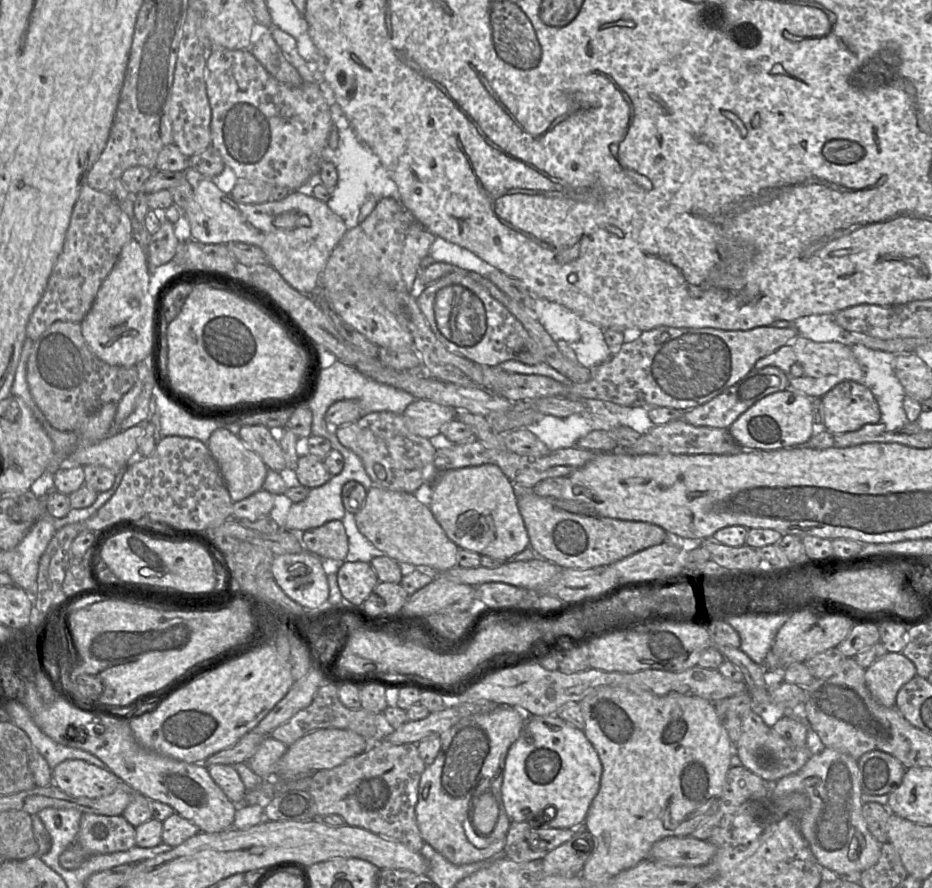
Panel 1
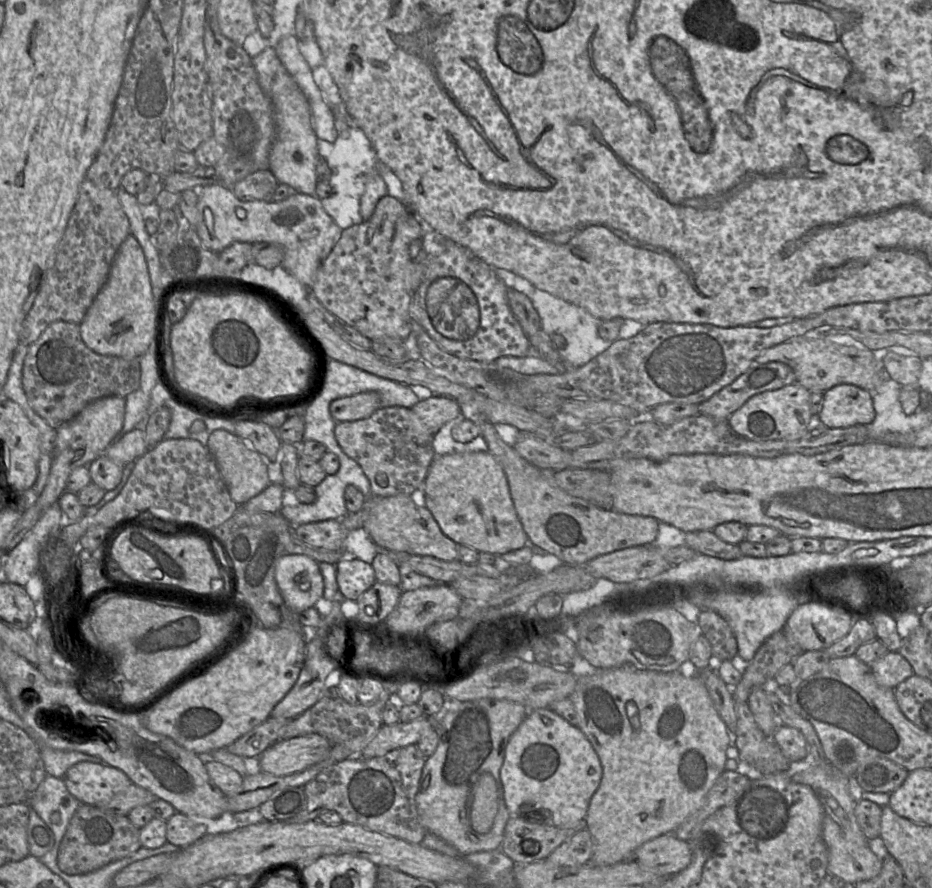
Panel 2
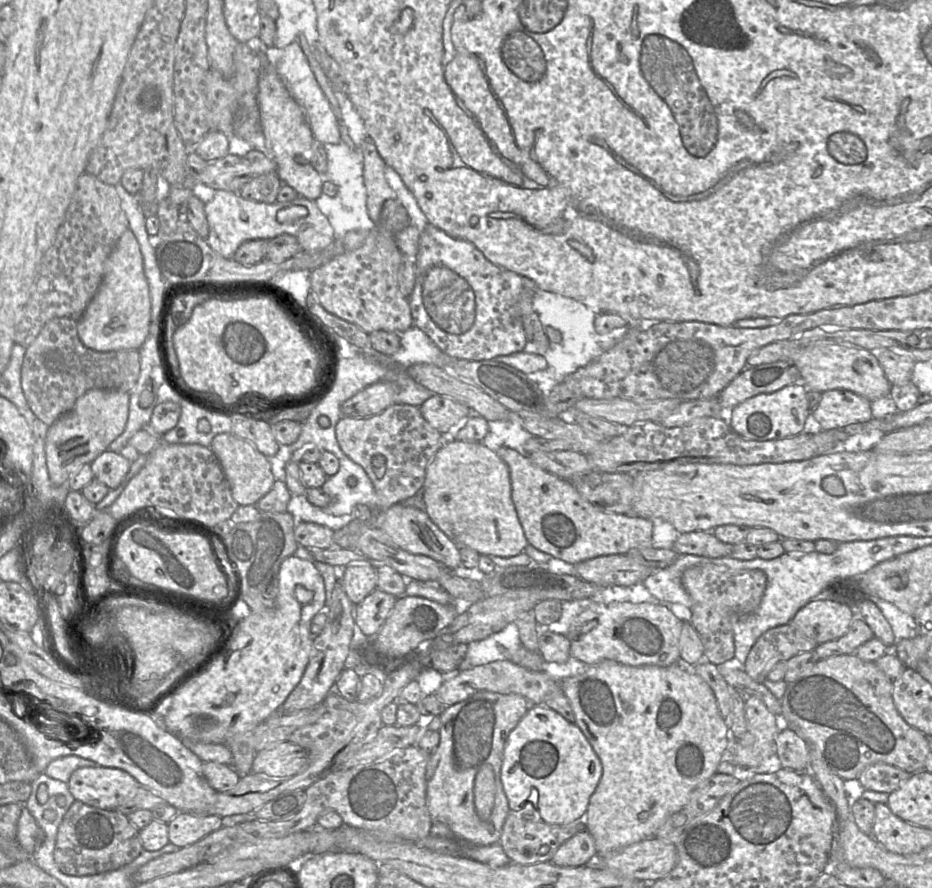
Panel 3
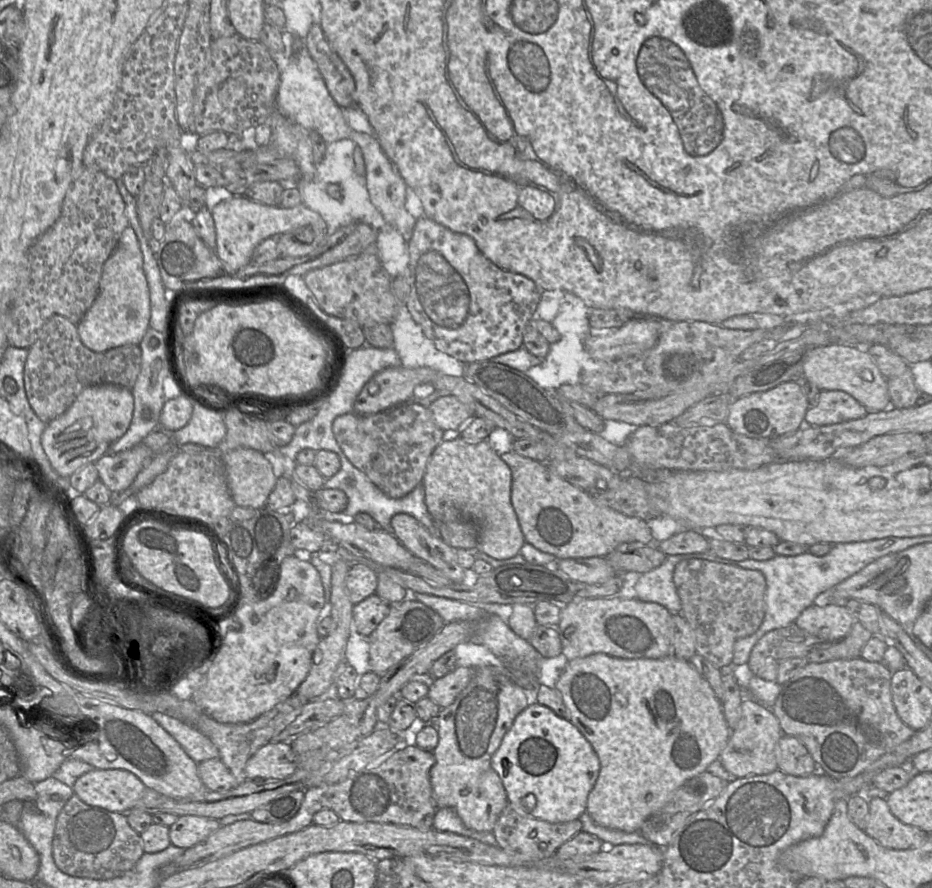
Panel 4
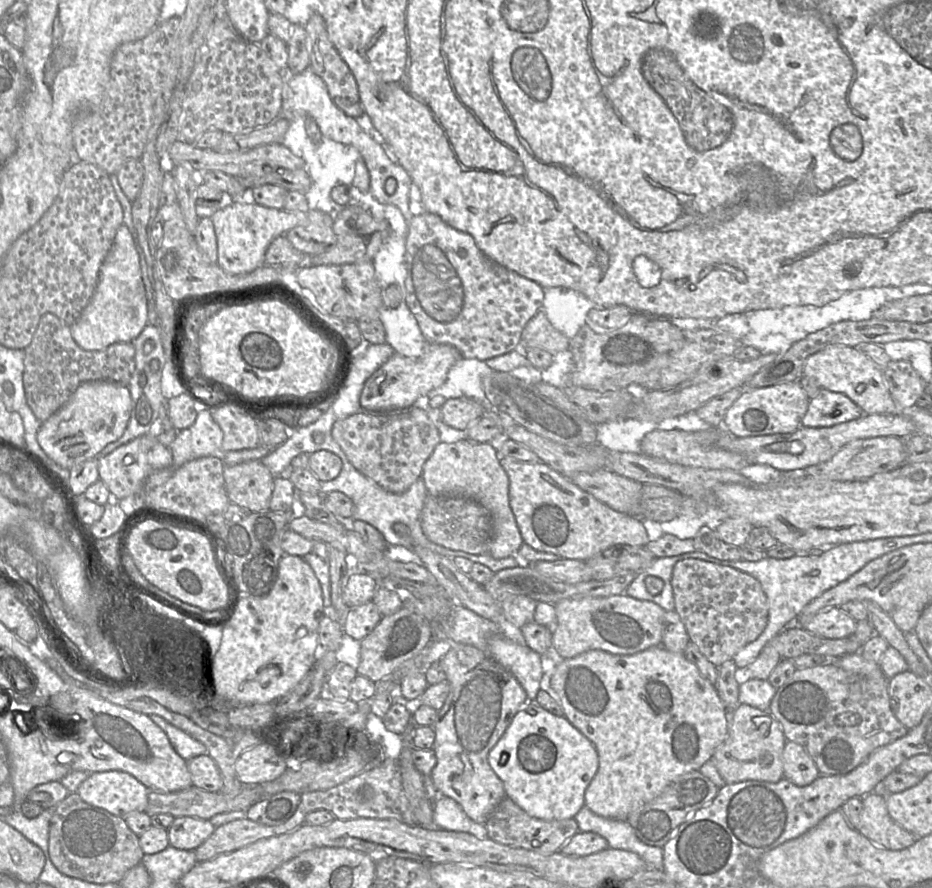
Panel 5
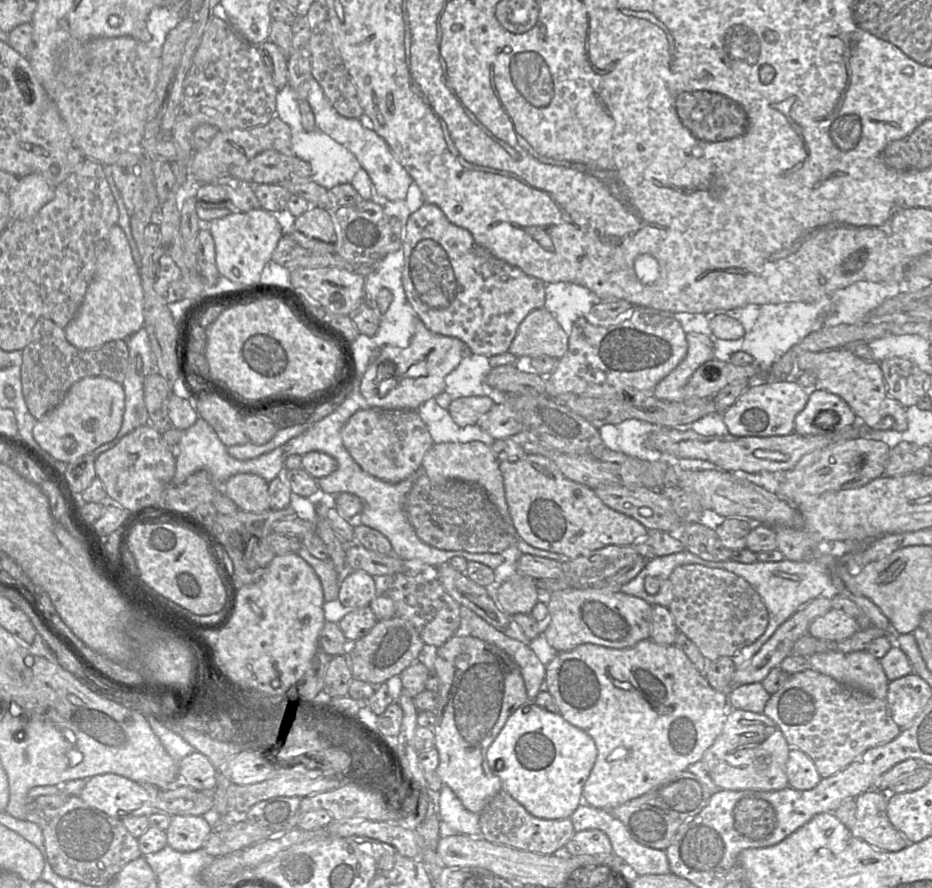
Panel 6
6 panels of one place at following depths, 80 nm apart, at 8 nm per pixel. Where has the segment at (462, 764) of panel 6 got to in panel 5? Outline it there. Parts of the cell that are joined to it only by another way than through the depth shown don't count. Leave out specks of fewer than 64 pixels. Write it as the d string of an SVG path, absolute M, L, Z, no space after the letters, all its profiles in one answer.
M452 643L440 660L450 691L433 724L433 750L437 763L431 772L432 781L439 795L454 799L471 820L485 824L506 797L503 781L489 764L489 753L505 734L515 715L535 701L528 699L514 675L488 652Z

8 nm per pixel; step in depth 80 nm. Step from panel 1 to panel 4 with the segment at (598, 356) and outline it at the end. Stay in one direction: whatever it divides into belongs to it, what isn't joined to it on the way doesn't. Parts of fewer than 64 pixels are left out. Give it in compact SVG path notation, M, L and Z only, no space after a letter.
M544 290L537 306L535 317L549 322L560 333L559 341L550 344L549 353L540 365L525 373L539 386L557 390L562 385L580 384L585 371L597 370L601 360L593 359L585 350L584 341L591 332L589 313L591 309L576 295L563 290Z

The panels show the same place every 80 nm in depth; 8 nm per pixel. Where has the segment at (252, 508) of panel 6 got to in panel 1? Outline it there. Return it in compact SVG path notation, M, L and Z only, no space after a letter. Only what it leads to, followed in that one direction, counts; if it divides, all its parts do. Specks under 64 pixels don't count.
M225 428L215 430L207 443L208 449L216 461L232 501L241 501L262 489L267 474L267 466L261 457L247 447L239 436Z

